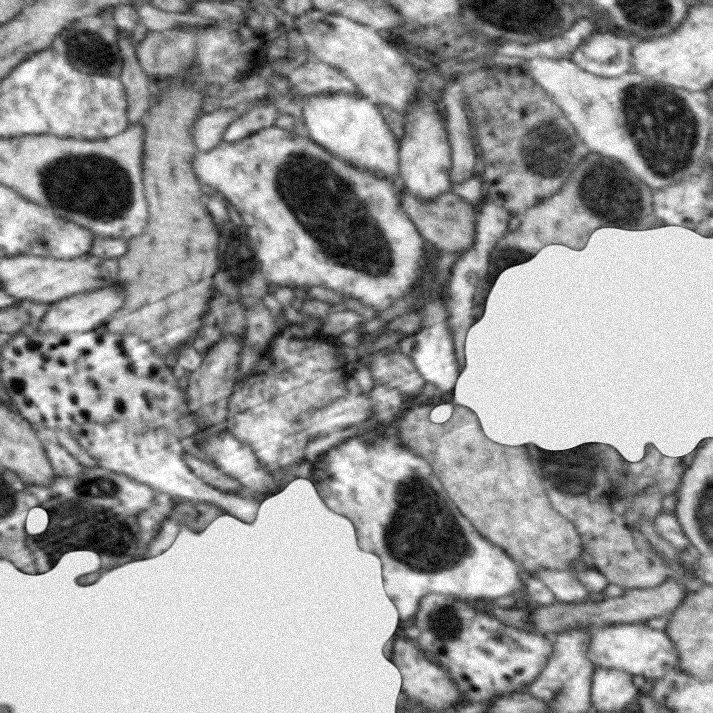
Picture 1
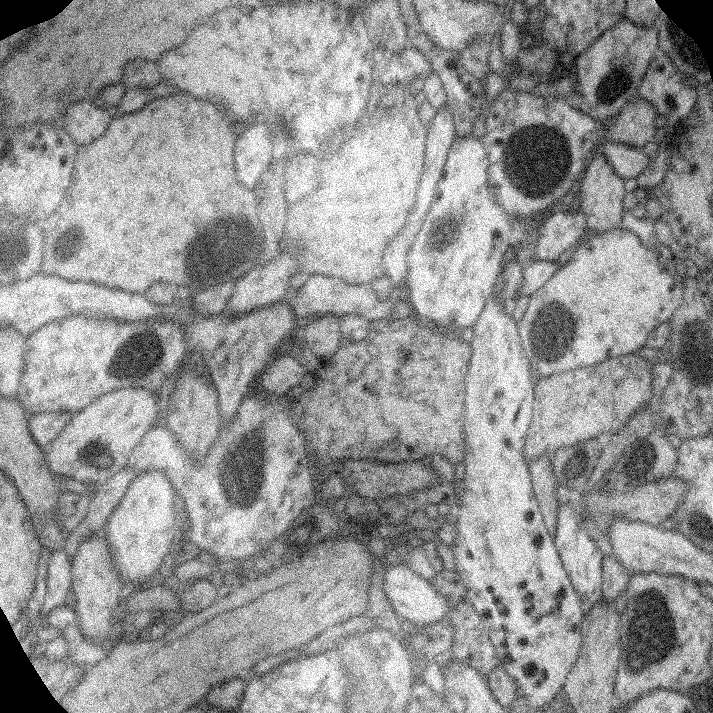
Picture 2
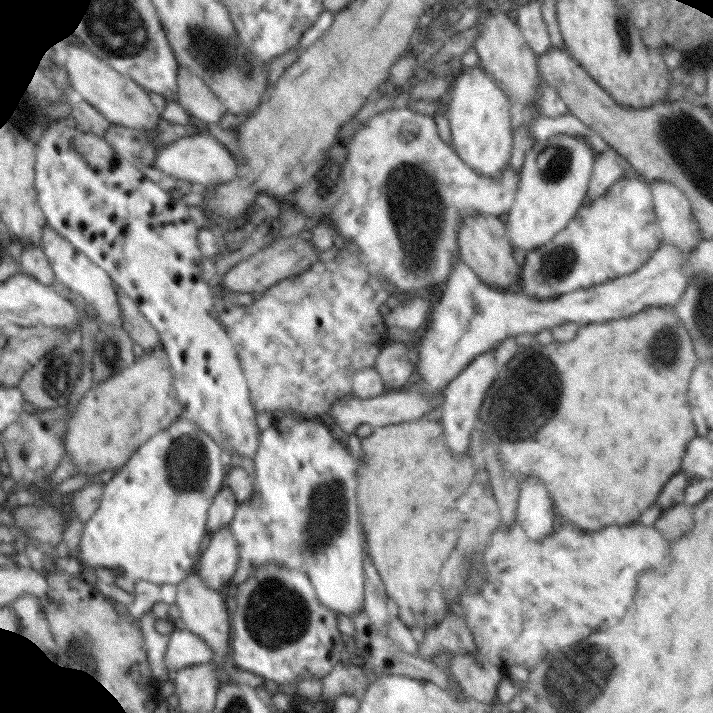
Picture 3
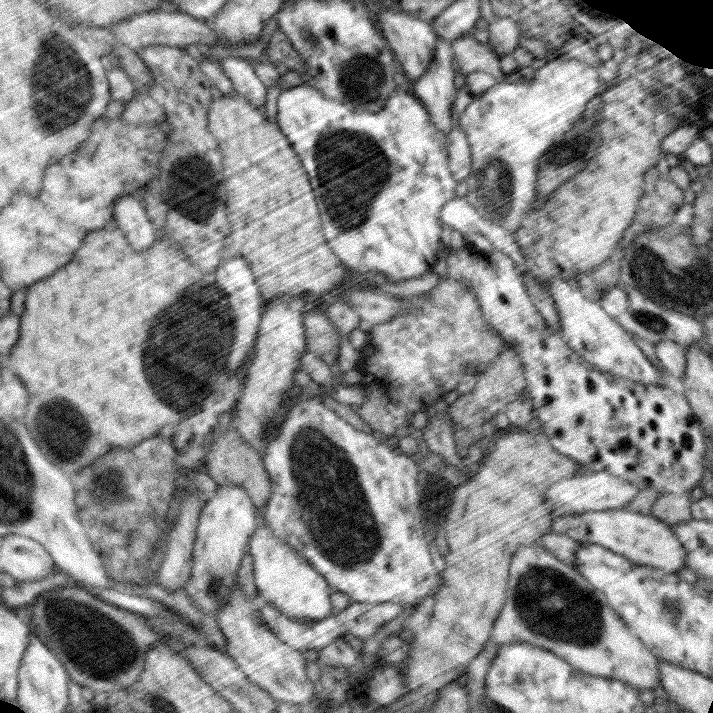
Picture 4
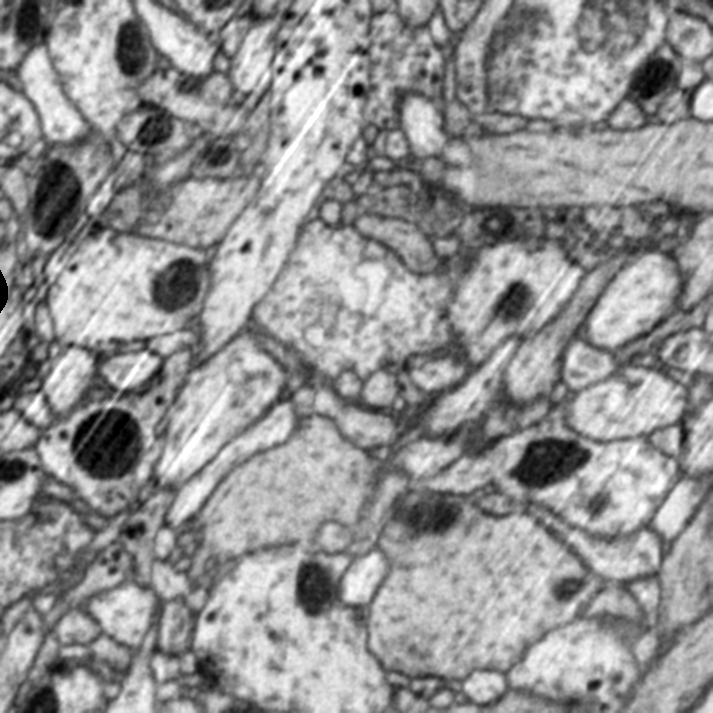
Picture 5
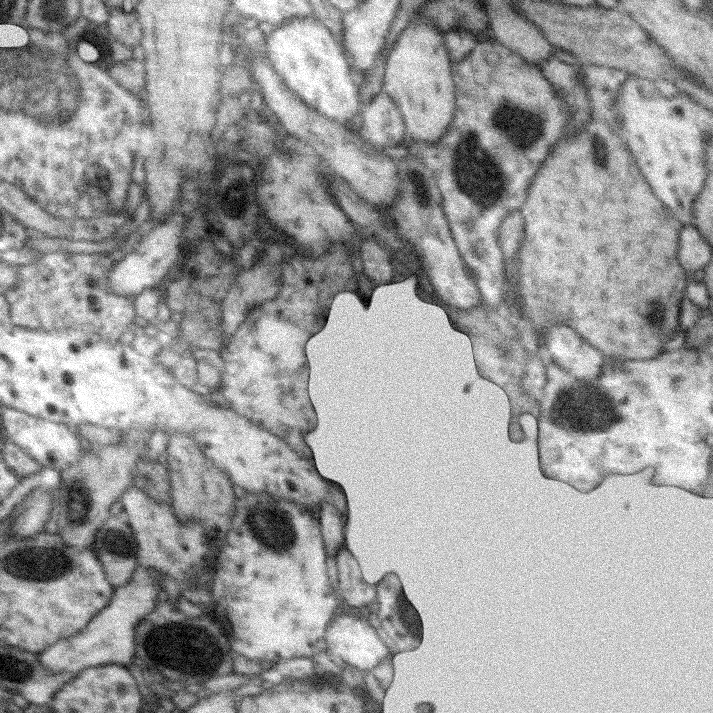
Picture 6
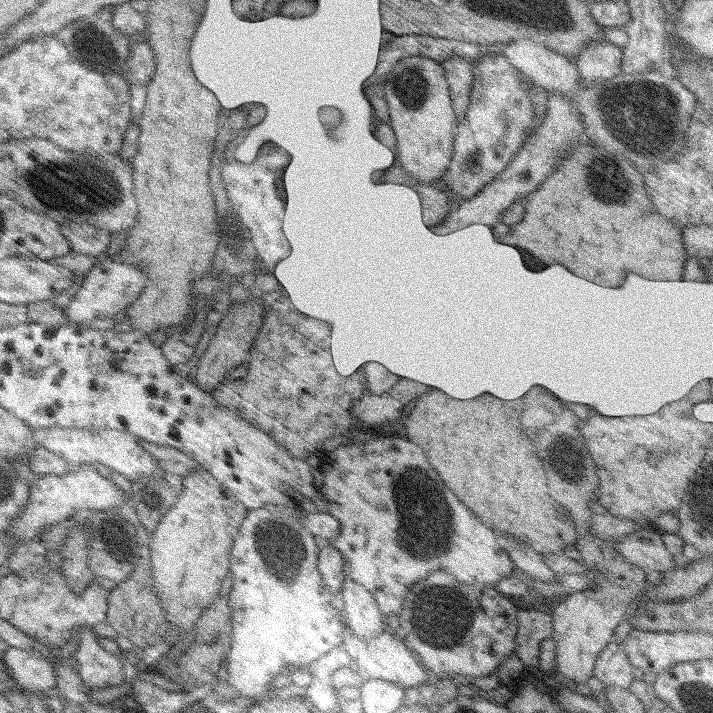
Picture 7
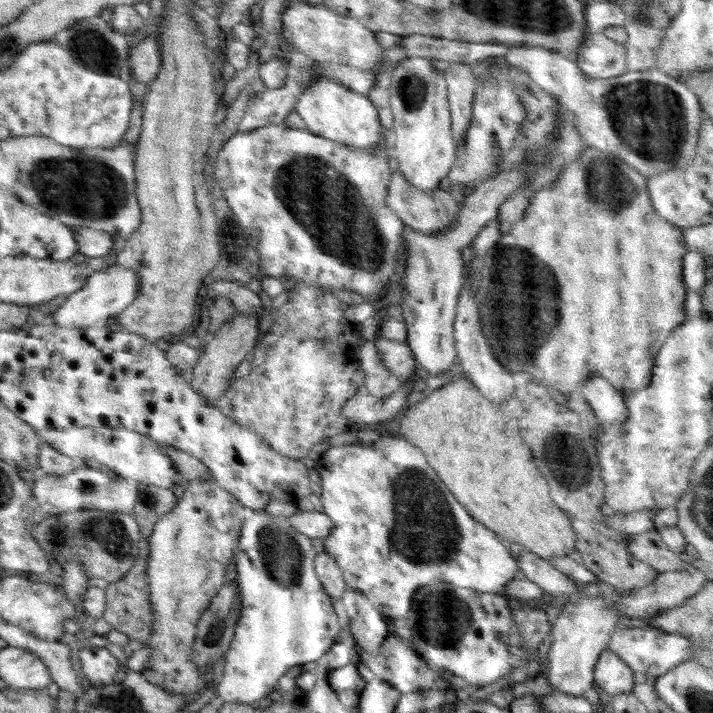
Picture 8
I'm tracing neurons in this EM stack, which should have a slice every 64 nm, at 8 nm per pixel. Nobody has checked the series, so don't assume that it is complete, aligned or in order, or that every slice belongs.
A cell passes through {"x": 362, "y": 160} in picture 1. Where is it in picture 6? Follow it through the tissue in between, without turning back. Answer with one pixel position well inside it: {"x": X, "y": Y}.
{"x": 305, "y": 55}

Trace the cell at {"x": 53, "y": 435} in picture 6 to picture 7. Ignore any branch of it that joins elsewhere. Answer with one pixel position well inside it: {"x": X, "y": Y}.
{"x": 120, "y": 450}

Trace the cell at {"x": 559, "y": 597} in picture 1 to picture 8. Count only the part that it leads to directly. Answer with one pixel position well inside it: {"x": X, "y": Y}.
{"x": 538, "y": 570}

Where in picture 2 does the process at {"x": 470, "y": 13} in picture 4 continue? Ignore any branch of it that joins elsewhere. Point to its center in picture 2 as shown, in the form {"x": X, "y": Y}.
{"x": 628, "y": 161}

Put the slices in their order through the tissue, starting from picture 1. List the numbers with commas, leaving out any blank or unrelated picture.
1, 4, 8, 7, 3, 2, 5, 6

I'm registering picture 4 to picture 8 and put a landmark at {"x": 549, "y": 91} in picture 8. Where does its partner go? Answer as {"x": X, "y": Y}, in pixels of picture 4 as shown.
{"x": 87, "y": 543}

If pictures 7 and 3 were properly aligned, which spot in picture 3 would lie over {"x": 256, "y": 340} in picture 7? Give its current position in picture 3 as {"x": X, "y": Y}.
{"x": 283, "y": 286}

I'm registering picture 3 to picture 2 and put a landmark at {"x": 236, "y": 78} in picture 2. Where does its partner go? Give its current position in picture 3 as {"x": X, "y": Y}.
{"x": 581, "y": 560}

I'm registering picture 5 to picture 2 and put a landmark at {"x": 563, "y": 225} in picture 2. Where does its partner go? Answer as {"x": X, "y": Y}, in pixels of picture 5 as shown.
{"x": 113, "y": 377}

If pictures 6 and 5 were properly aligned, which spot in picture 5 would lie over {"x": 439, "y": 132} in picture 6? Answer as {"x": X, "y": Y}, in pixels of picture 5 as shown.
{"x": 585, "y": 426}

